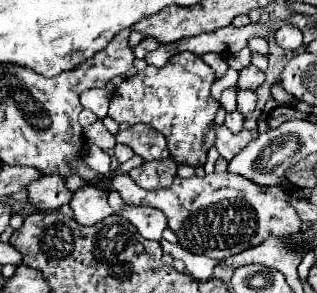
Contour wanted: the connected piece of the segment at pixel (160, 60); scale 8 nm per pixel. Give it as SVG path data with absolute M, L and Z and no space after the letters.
M160 44L154 52L148 52L146 62L152 66L158 66L158 68L164 66L166 64L166 44Z

